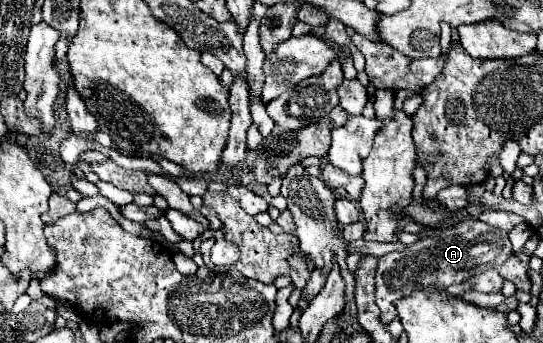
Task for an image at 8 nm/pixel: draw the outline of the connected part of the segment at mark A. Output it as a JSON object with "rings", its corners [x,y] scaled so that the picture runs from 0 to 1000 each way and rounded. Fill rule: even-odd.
{"rings":[[[884,641],[877,647],[843,647],[825,659],[807,694],[770,700],[766,711],[744,723],[740,735],[718,735],[696,758],[692,781],[692,886],[700,898],[703,945],[718,945],[733,915],[726,875],[755,863],[766,840],[788,840],[799,828],[832,834],[847,828],[877,799],[910,787],[943,746],[943,711],[936,676],[906,665]]]}

